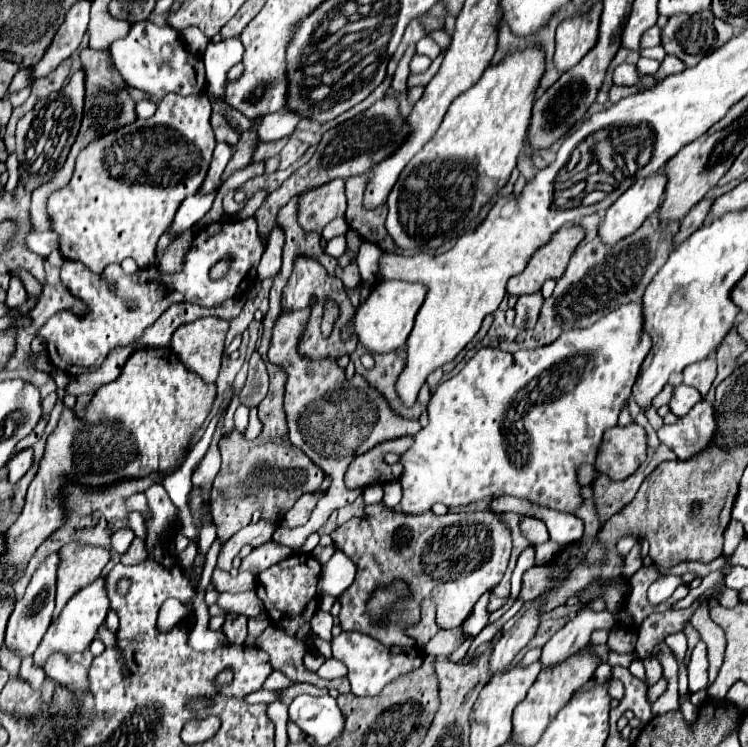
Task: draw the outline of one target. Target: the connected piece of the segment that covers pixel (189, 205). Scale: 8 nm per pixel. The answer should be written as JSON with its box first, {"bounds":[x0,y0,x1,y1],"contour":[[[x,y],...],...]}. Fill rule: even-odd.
{"bounds":[156,190,218,254],"contour":[[[212,190],[212,192],[206,192],[206,194],[194,194],[194,196],[186,198],[182,202],[182,206],[178,208],[178,214],[176,214],[172,226],[160,236],[158,246],[156,246],[156,254],[162,254],[176,236],[190,230],[196,222],[200,222],[208,214],[208,210],[212,208],[216,194],[218,194],[218,190]]]}

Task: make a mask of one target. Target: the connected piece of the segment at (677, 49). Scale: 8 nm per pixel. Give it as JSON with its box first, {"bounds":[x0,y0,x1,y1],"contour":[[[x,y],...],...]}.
{"bounds":[662,14,732,66],"contour":[[[676,14],[662,28],[662,46],[686,66],[696,66],[704,54],[732,38],[732,26],[720,18],[704,24],[704,14]]]}

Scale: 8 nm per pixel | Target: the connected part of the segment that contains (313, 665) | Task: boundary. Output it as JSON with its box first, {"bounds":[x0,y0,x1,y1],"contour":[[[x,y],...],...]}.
{"bounds":[304,651,325,672],"contour":[[[307,651],[304,656],[304,665],[308,670],[316,672],[318,668],[325,662],[325,658],[317,652]]]}

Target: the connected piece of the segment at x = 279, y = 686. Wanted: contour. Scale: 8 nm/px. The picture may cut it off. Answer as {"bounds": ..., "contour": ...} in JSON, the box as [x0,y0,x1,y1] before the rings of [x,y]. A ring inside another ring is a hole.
{"bounds":[262,670,292,690],"contour":[[[273,670],[273,672],[264,682],[262,689],[282,690],[290,686],[290,684],[292,684],[292,681],[289,680],[286,676],[284,676],[284,674],[282,674],[278,670]]]}

